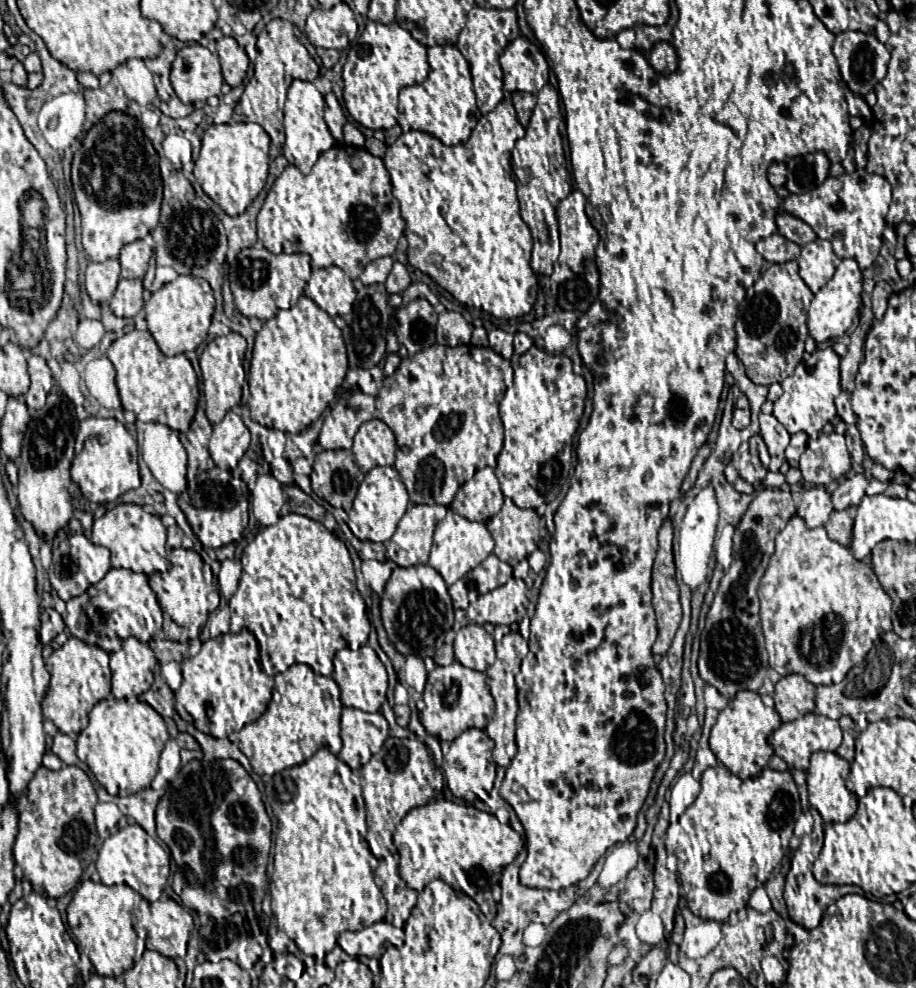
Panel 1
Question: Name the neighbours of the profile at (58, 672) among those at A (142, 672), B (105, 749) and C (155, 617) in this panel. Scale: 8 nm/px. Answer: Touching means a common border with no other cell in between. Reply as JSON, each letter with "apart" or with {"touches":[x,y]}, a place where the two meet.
{"A":{"touches":[109,674]},"B":{"touches":[91,710]},"C":{"touches":[89,644]}}

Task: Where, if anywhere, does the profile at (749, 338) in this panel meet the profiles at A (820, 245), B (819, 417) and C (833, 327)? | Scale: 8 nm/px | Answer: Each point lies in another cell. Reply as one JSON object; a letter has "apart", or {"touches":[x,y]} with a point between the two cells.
{"A":{"touches":[802,278]},"B":{"touches":[794,368]},"C":{"touches":[807,313]}}

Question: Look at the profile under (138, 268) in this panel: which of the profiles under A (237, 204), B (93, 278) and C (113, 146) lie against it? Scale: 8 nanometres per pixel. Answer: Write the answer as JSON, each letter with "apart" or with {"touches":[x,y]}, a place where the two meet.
{"A":"apart","B":{"touches":[120,268]},"C":{"touches":[127,244]}}

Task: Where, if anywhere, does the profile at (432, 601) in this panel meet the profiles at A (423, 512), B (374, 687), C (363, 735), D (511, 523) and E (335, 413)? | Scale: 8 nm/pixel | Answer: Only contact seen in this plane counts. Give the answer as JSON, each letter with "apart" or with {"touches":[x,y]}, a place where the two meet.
{"A":{"touches":[410,566]},"B":"apart","C":"apart","D":"apart","E":"apart"}

